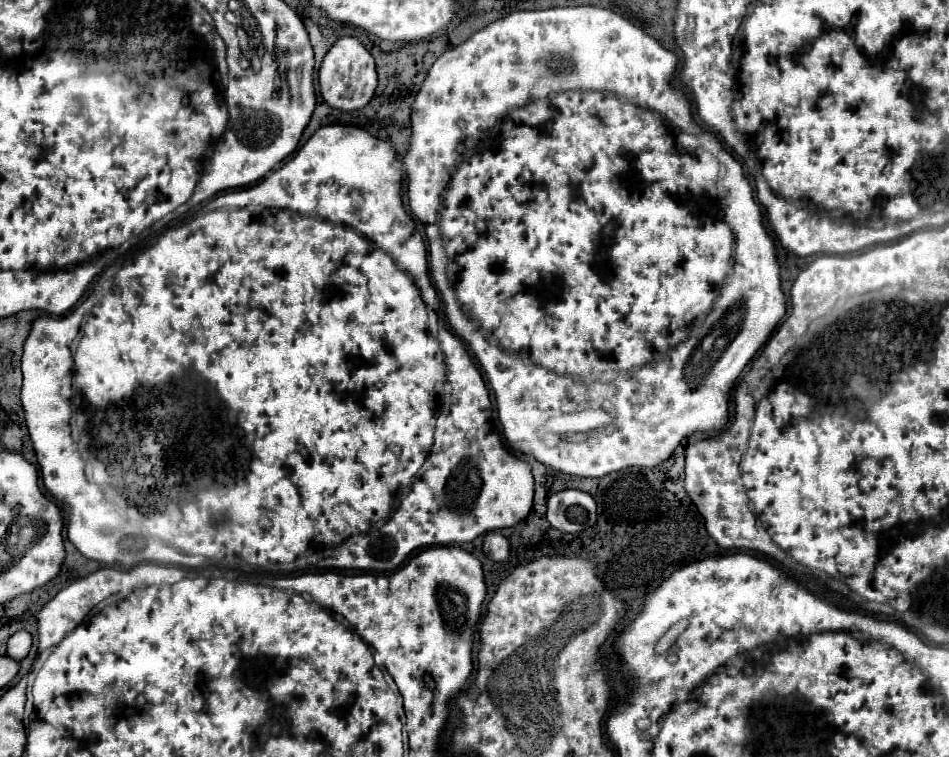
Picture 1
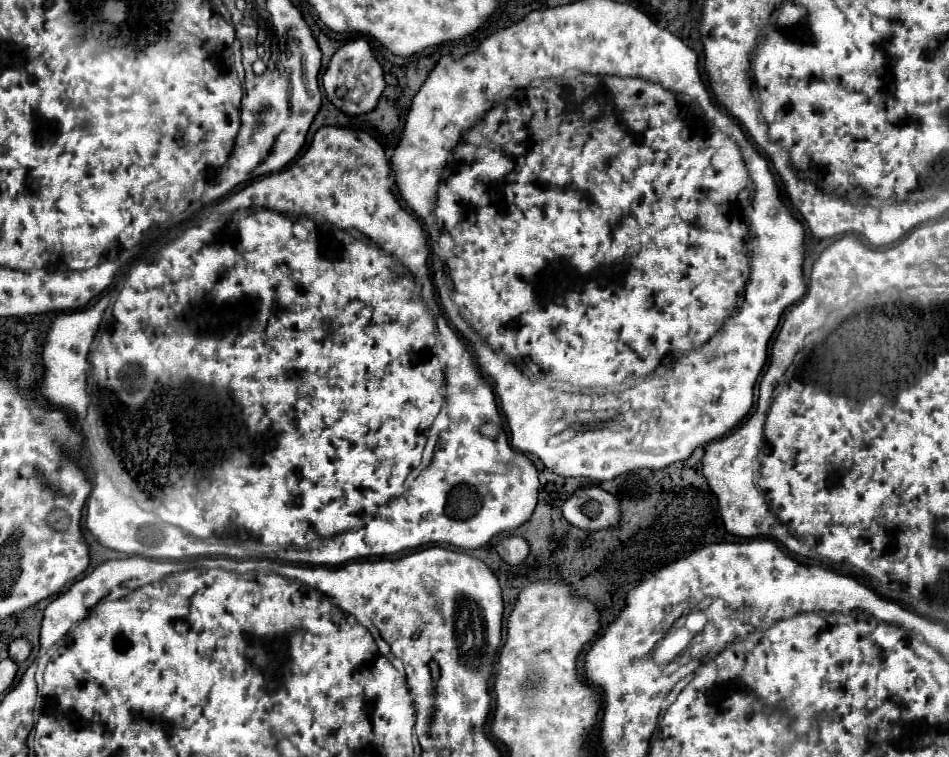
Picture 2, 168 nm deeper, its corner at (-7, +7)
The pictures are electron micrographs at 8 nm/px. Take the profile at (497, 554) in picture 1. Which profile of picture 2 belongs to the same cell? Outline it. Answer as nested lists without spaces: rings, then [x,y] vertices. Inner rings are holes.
[[[508,536],[508,538],[504,538],[504,540],[498,544],[498,554],[500,554],[500,558],[502,558],[504,562],[516,566],[516,564],[520,564],[520,562],[526,560],[526,556],[530,554],[530,546],[528,546],[528,542],[526,542],[524,538],[520,538],[520,536]]]

